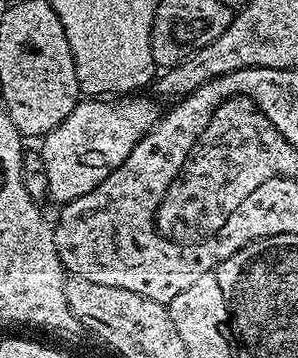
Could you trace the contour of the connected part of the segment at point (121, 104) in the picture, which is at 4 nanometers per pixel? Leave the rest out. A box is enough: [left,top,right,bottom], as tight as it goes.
[40,95,162,203]

